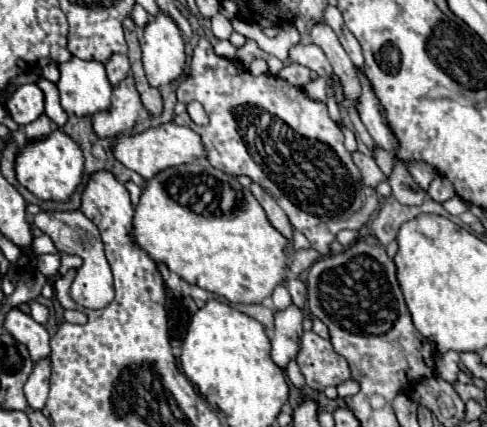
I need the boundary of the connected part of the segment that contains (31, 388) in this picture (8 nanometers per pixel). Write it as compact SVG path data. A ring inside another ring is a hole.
M44 357L34 363L34 369L24 385L24 393L32 409L42 409L46 403L48 387L50 387L50 371L52 371L50 357Z

